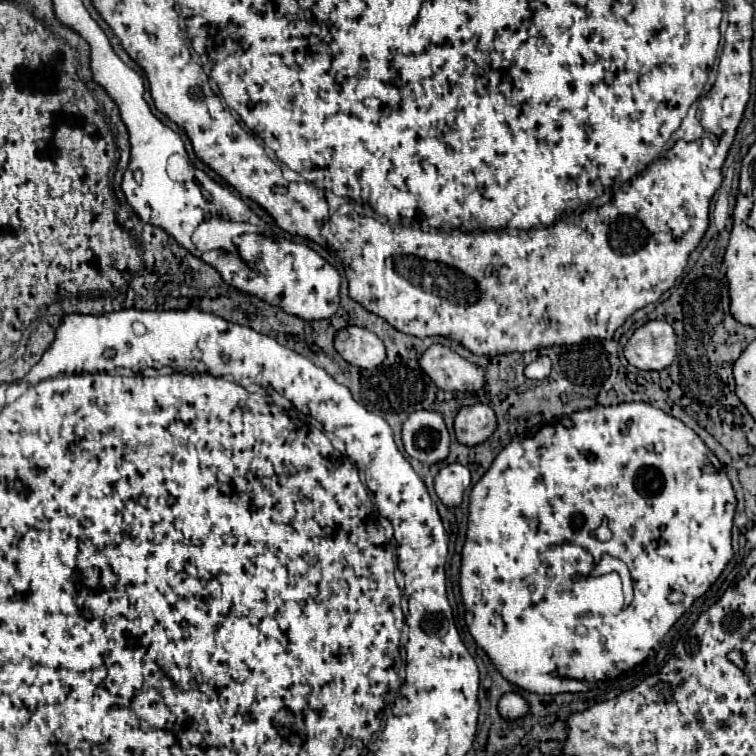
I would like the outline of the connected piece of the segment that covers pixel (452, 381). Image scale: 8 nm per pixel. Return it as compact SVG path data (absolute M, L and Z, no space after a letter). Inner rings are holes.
M432 345L422 357L420 357L420 367L428 373L428 377L444 391L480 391L484 387L484 369L474 367L454 351L442 345Z

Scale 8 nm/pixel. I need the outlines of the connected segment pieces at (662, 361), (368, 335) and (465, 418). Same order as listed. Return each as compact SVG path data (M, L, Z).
M648 321L628 339L624 357L644 371L660 371L676 359L676 333L666 321Z
M346 327L336 333L336 351L350 363L362 369L374 369L386 359L384 343L378 335L362 327Z
M484 403L462 407L454 419L454 431L458 441L470 447L484 443L494 433L494 429L496 429L494 411Z

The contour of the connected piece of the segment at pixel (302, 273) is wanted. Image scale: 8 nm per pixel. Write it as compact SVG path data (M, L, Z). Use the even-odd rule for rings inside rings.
M240 235L234 241L234 249L236 255L218 249L202 253L200 259L212 265L228 285L250 293L270 305L276 305L282 311L304 321L328 319L338 311L340 273L308 245L286 239L284 243L274 243L264 235Z

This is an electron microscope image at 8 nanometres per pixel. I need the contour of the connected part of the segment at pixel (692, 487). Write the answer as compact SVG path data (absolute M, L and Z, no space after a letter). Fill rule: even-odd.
M620 403L612 407L596 405L592 409L576 411L570 415L572 427L564 425L546 425L542 427L534 437L526 437L522 441L512 439L492 461L490 469L484 473L484 477L472 487L470 493L470 513L468 513L468 531L466 531L466 543L462 549L462 567L460 567L460 593L466 607L466 625L472 633L474 641L486 651L486 655L492 659L500 675L522 687L524 691L536 693L536 695L556 695L556 693L576 693L584 691L586 681L604 681L610 677L616 677L624 671L630 671L638 663L642 663L650 653L658 651L662 647L662 641L670 627L680 619L680 615L700 597L704 595L710 585L720 577L728 561L734 557L732 551L732 519L736 511L736 495L732 489L732 483L722 473L706 473L706 455L708 447L704 441L680 419L664 413L662 409L652 407L650 403ZM602 519L608 519L612 539L610 541L598 541L594 537L594 529L600 525ZM660 537L666 539L666 547L660 547ZM608 553L612 557L622 559L634 579L634 601L626 609L606 609L606 575L602 577L588 577L588 573L594 569L594 565L600 561L600 557ZM586 625L588 635L580 637L576 635L576 627Z

